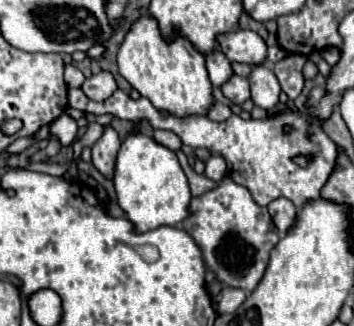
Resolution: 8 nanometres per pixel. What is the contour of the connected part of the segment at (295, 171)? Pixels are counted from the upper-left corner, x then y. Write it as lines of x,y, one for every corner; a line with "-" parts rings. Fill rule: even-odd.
80,88
68,90
68,104
72,108
90,112
94,116
110,114
110,116
130,120
130,122
138,122
138,120
146,118
146,120
150,120
150,124
154,128
176,132
186,146
206,148
206,150
210,150
212,156
222,156
226,160
226,174
234,182
246,186
260,206
268,206
272,200
284,196
284,198
292,200
296,204
296,208
302,208
308,200
320,198
320,188
326,184
328,176
332,174
332,170
336,166
338,146
322,132
322,128
318,124
310,126
310,122
306,122
306,118
302,118
302,112
298,112
298,110
272,114
262,120
254,120
254,118
244,120
244,118
232,114
224,122
212,122
206,116
188,116
188,118
178,118
172,114
160,116
160,112
152,106
152,102
148,98
140,96
138,100
132,100
122,90
116,90
104,102
94,102
94,100
88,100
-
284,124
292,126
290,134
282,132
-
296,154
306,154
310,158
310,166
298,166
294,162

